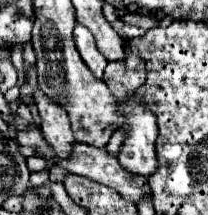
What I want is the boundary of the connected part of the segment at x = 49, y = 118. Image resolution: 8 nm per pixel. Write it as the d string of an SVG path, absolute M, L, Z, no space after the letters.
M40 90L36 92L36 106L44 138L48 138L48 144L52 146L52 150L56 150L56 158L66 158L66 154L72 152L72 142L76 142L68 114L62 106L50 102Z

